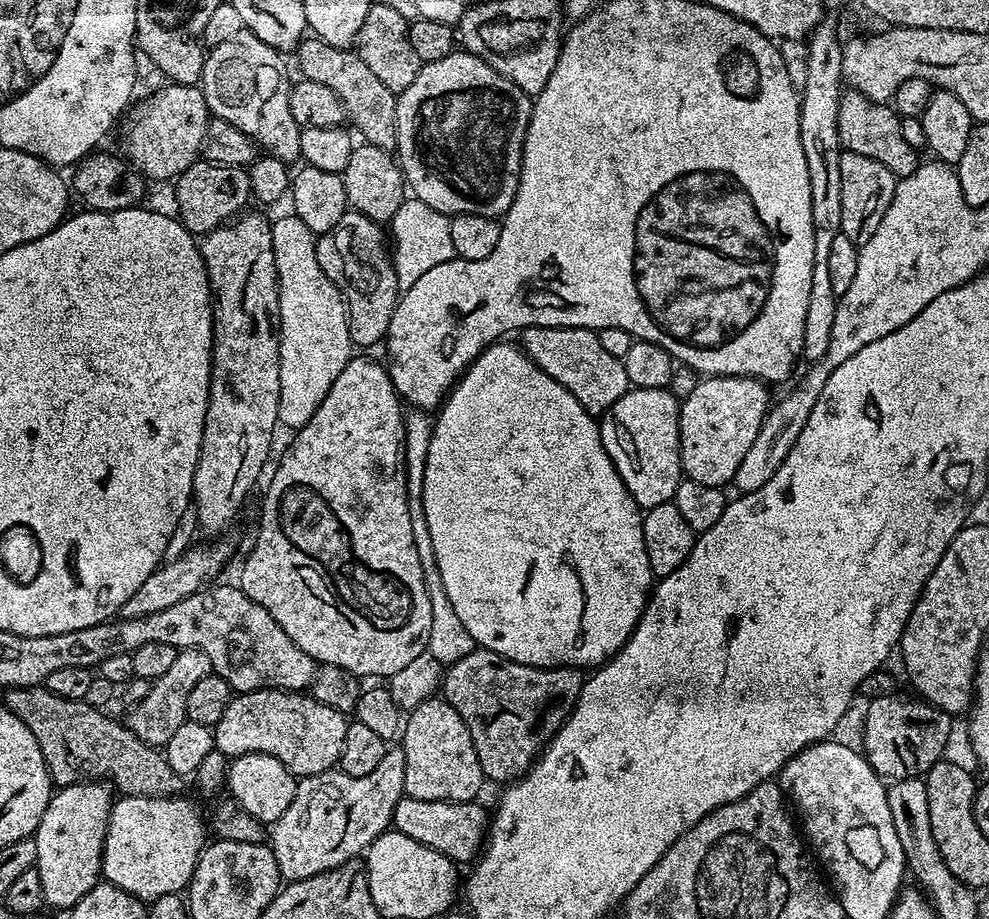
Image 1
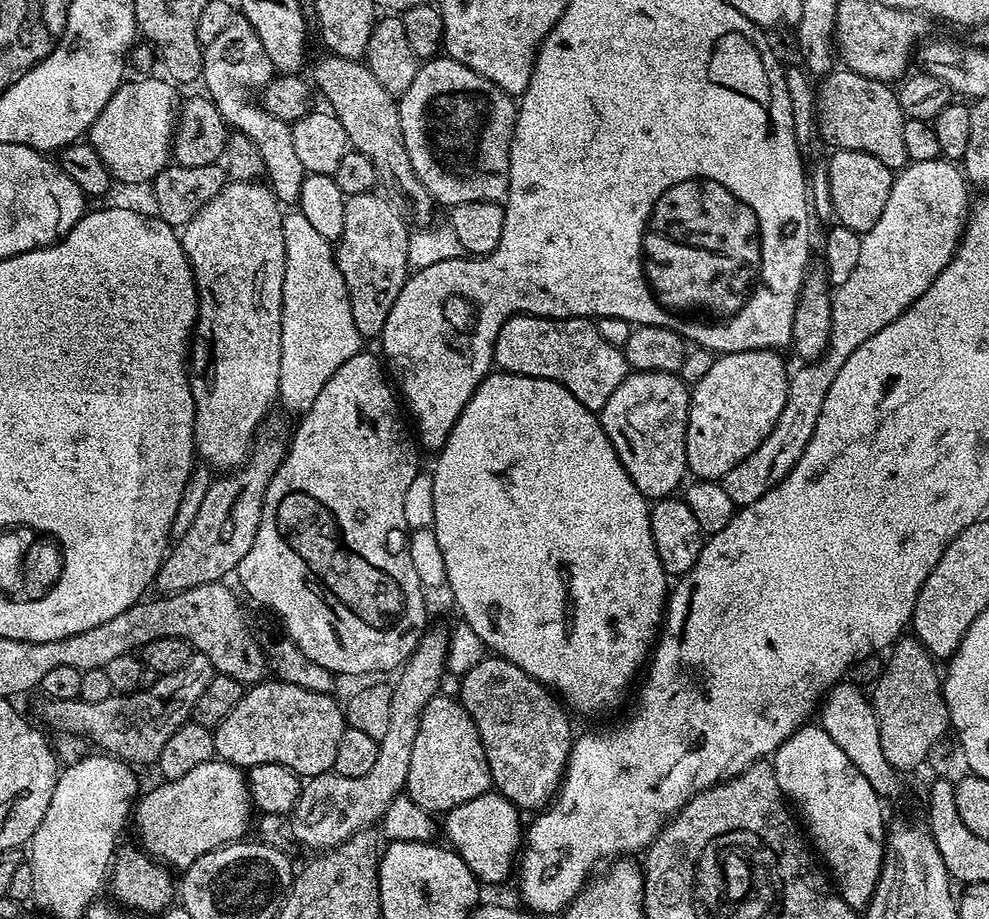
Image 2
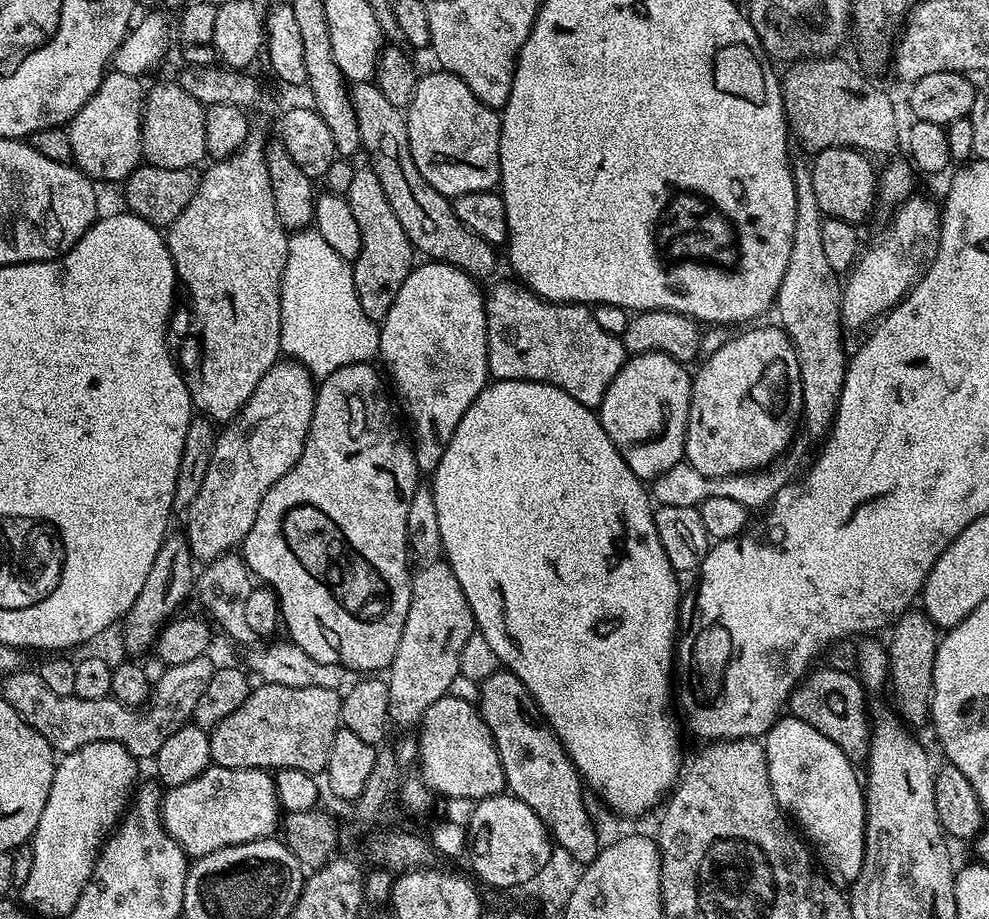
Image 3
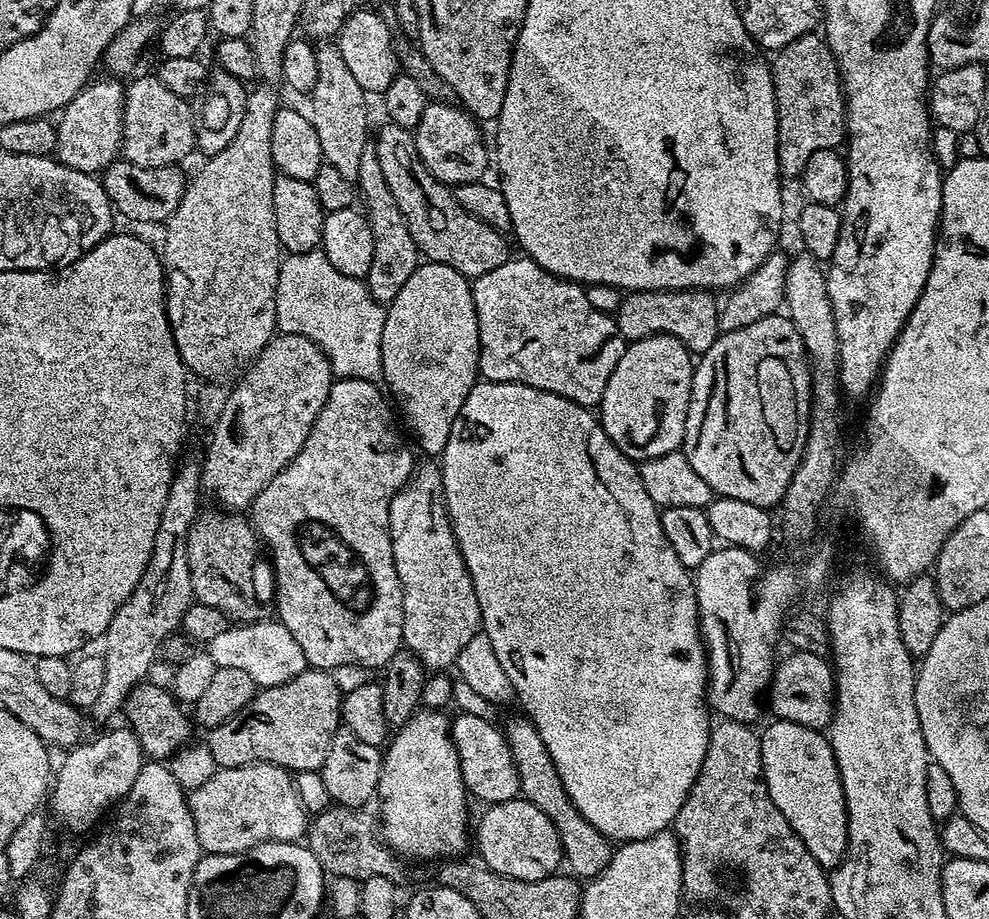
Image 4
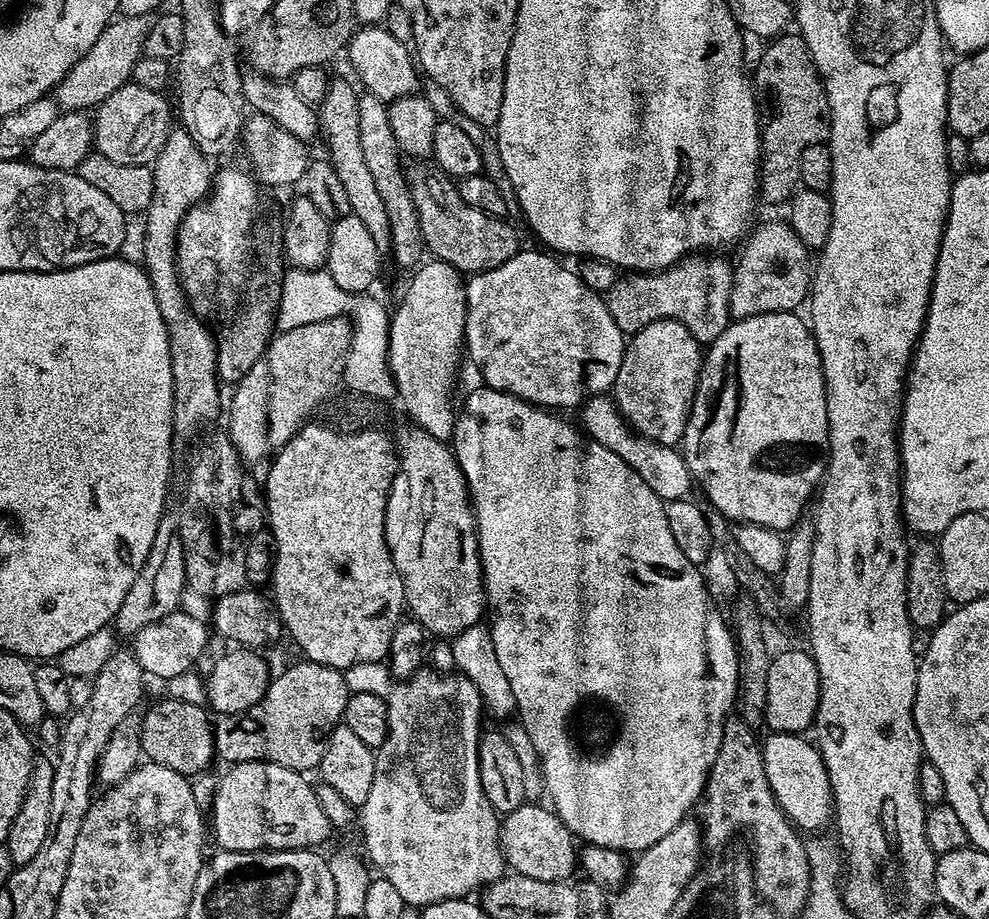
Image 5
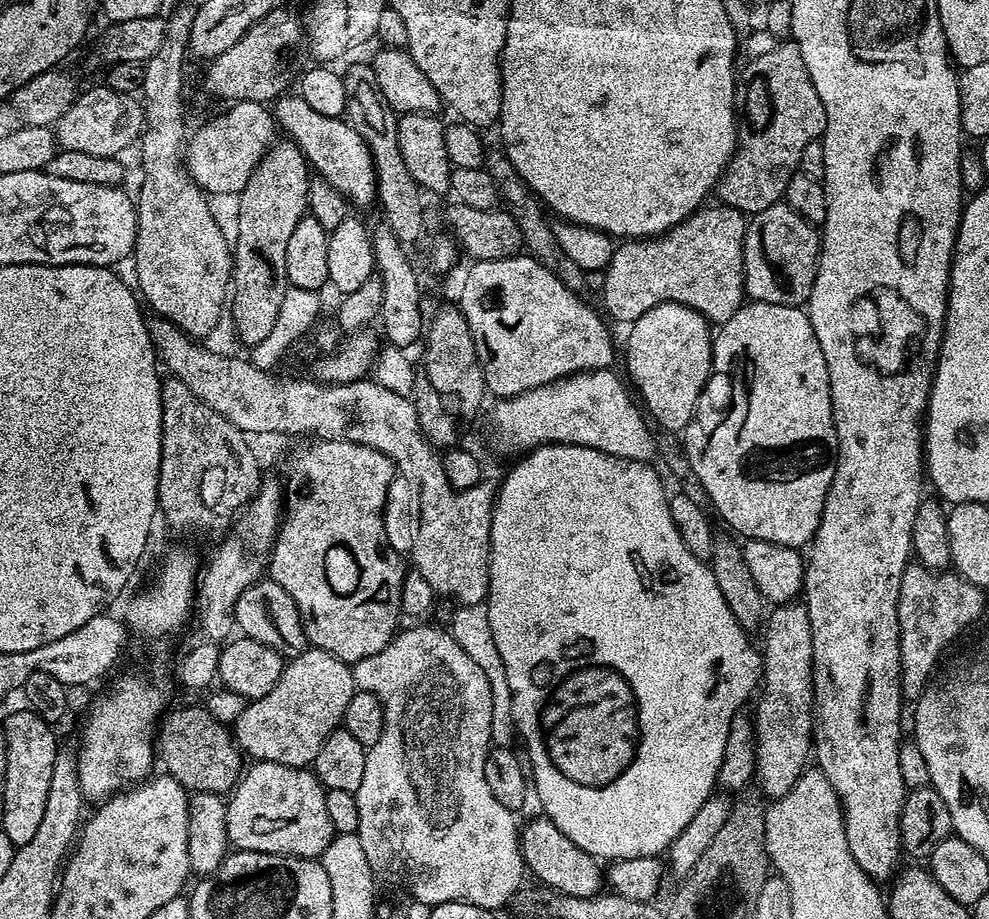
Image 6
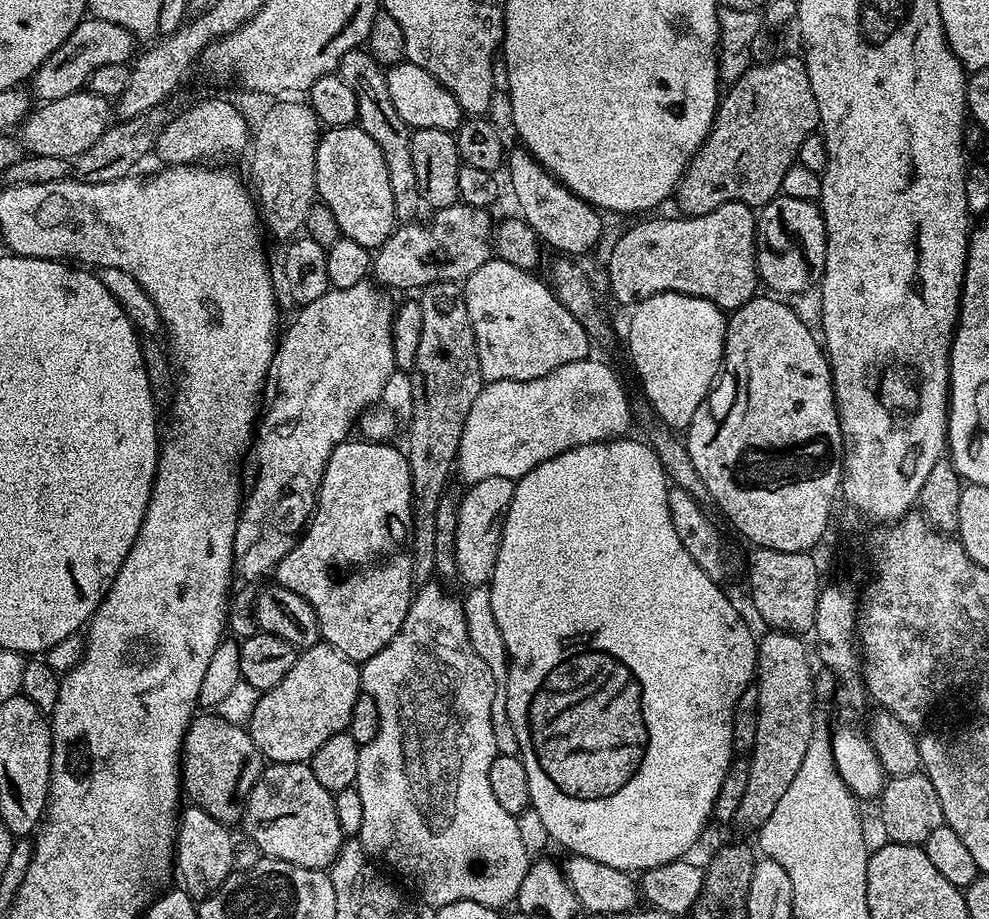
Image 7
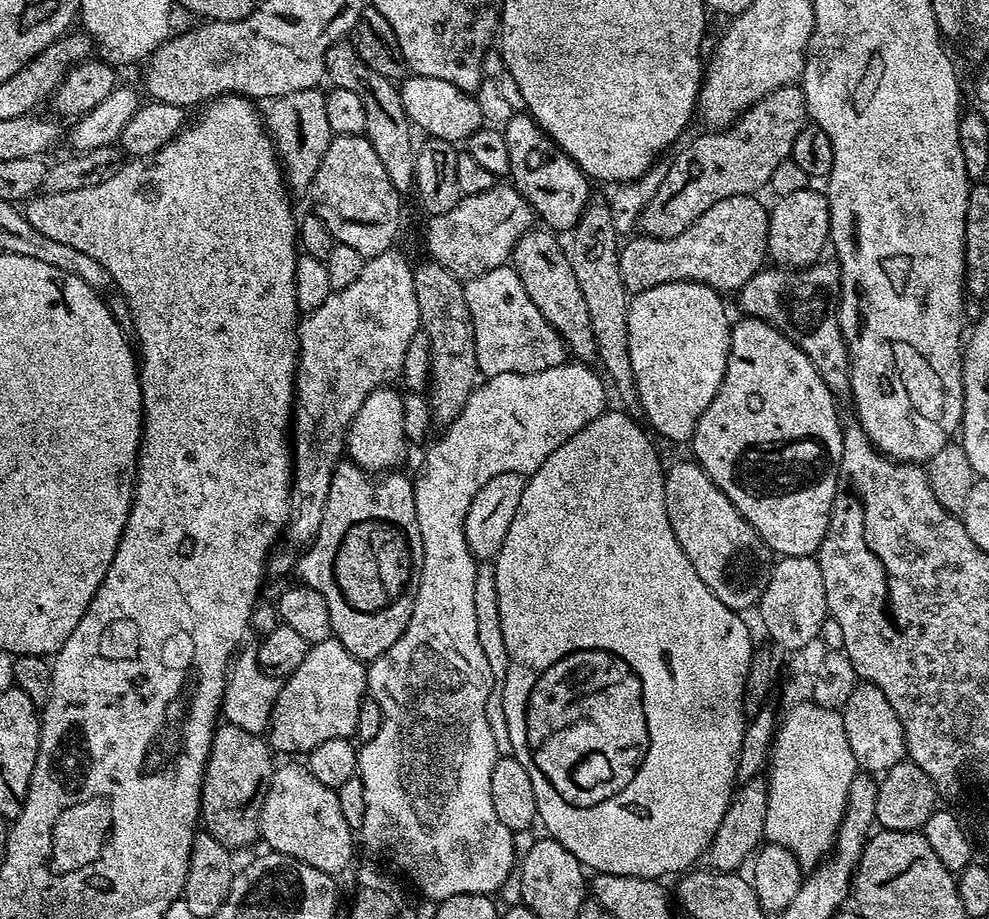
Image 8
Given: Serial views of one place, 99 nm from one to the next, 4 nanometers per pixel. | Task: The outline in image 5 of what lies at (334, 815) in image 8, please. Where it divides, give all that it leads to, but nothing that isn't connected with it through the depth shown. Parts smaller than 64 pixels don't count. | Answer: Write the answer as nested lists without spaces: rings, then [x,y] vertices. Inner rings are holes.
[[[251,760],[250,762],[242,762],[241,764],[233,764],[227,769],[228,773],[223,777],[219,777],[216,785],[216,793],[210,805],[212,811],[212,818],[210,814],[210,832],[216,835],[216,848],[225,852],[259,852],[261,850],[312,850],[320,844],[328,835],[334,832],[333,826],[326,818],[325,812],[322,810],[322,802],[318,802],[316,797],[315,787],[310,783],[308,785],[309,777],[303,772],[295,772],[286,766],[278,766],[271,764],[268,760]]]

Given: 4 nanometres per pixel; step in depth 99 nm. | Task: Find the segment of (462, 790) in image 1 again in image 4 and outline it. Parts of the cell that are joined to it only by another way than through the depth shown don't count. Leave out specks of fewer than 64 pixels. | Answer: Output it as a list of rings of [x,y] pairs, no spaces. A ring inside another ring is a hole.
[[[464,710],[459,713],[457,720],[451,721],[452,740],[456,743],[458,758],[462,766],[462,778],[464,784],[468,787],[469,797],[481,800],[481,805],[501,804],[510,802],[520,796],[520,779],[518,778],[518,766],[514,766],[514,754],[511,746],[508,745],[508,739],[504,737],[503,731],[496,728],[484,716],[475,716],[472,710]]]

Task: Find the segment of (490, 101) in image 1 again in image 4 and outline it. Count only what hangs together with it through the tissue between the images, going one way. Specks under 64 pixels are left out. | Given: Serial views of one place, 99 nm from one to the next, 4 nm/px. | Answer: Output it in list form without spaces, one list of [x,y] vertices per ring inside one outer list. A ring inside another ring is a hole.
[[[429,102],[418,126],[414,130],[420,161],[424,169],[436,180],[455,186],[484,180],[488,164],[490,168],[490,148],[484,145],[484,136],[480,133],[481,125],[476,117],[464,111],[455,103]]]

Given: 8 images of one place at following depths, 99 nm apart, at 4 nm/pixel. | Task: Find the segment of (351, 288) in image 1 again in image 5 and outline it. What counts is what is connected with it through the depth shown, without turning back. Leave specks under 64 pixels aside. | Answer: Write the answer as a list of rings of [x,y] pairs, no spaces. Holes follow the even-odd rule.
[[[367,94],[361,95],[359,99],[358,138],[362,141],[362,155],[366,157],[366,166],[374,177],[374,186],[378,186],[378,194],[386,206],[386,215],[390,218],[390,256],[396,259],[398,267],[412,270],[421,263],[420,255],[425,255],[426,249],[422,230],[418,226],[418,210],[414,210],[414,202],[410,198],[406,168],[403,163],[400,165],[402,153],[398,142],[394,142],[394,134],[390,134],[388,104]]]

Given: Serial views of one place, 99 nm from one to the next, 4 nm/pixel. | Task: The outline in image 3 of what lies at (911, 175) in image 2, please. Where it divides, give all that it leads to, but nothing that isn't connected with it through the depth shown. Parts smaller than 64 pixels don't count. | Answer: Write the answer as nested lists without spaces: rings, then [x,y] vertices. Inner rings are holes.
[[[916,194],[900,210],[892,229],[885,236],[878,237],[869,248],[867,245],[861,251],[843,281],[840,294],[840,322],[845,329],[852,330],[862,327],[863,324],[871,325],[879,321],[911,292],[912,285],[921,275],[920,243],[923,242],[924,236],[937,235],[942,208],[937,201],[935,204],[934,201]],[[777,458],[766,468],[757,468],[755,472],[742,472],[735,476],[707,476],[687,462],[674,465],[666,474],[662,474],[658,479],[651,481],[650,492],[657,505],[666,506],[699,506],[706,502],[706,498],[717,496],[718,498],[734,498],[734,502],[742,502],[749,510],[767,509],[772,500],[795,476],[796,464],[789,458]]]

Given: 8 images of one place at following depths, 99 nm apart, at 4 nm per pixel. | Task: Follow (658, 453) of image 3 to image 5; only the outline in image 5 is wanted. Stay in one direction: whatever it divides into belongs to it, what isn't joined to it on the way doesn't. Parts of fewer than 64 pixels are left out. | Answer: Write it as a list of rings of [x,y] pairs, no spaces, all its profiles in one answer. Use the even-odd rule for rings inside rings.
[[[652,320],[650,326],[627,341],[614,385],[617,408],[641,436],[659,444],[679,445],[684,439],[688,415],[692,413],[701,363],[702,346],[682,322]]]

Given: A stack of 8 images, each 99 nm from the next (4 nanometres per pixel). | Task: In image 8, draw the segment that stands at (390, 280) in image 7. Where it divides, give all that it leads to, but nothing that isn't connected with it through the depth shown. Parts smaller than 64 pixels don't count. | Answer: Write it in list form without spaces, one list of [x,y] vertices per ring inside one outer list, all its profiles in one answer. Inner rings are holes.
[[[500,182],[482,194],[463,197],[456,203],[454,210],[431,217],[427,221],[428,229],[424,232],[427,255],[459,276],[461,281],[470,281],[490,270],[505,267],[506,262],[512,259],[517,242],[527,232],[533,231],[532,220],[534,213],[526,198],[522,198],[518,189]]]

